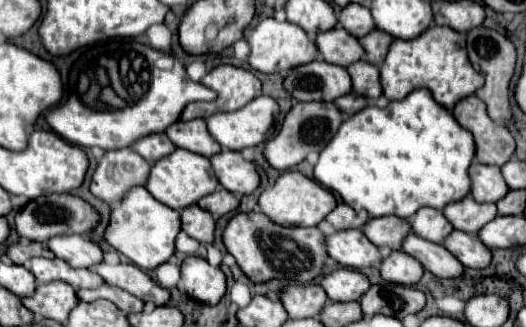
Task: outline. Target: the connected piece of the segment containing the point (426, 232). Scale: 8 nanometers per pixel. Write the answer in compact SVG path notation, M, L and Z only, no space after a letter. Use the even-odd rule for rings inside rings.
M422 207L418 209L412 217L410 217L410 225L412 231L428 241L440 243L444 235L448 235L454 227L448 223L448 219L442 215L442 211L438 209L430 209L430 207Z

